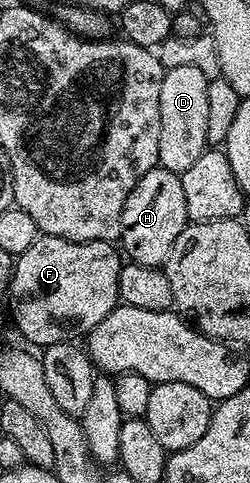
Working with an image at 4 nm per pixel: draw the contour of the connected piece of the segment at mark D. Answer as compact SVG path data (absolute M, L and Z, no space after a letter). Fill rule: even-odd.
M179 65L178 67L166 70L163 77L163 86L159 88L159 157L158 164L166 167L167 170L175 174L183 174L210 146L207 139L207 89L210 80L192 65Z

